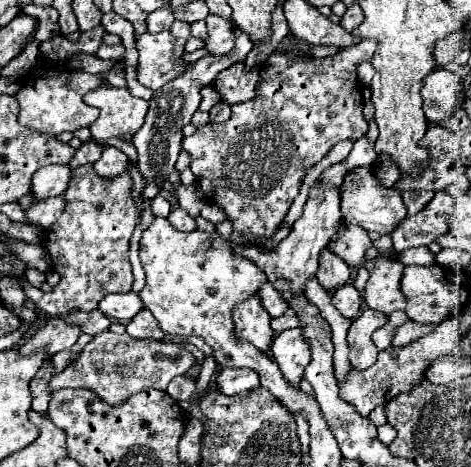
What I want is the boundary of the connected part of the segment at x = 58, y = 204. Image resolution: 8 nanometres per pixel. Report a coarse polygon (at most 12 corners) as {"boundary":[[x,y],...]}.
{"boundary":[[63,196],[39,200],[27,210],[29,224],[49,228],[61,216]]}

